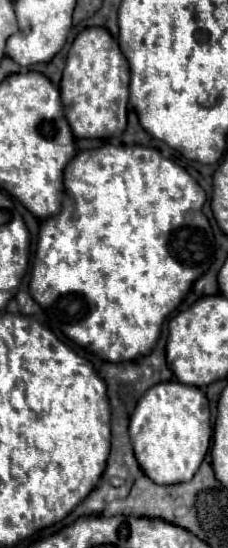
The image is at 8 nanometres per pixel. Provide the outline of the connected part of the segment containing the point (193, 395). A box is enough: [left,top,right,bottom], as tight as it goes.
[128,381,212,485]

